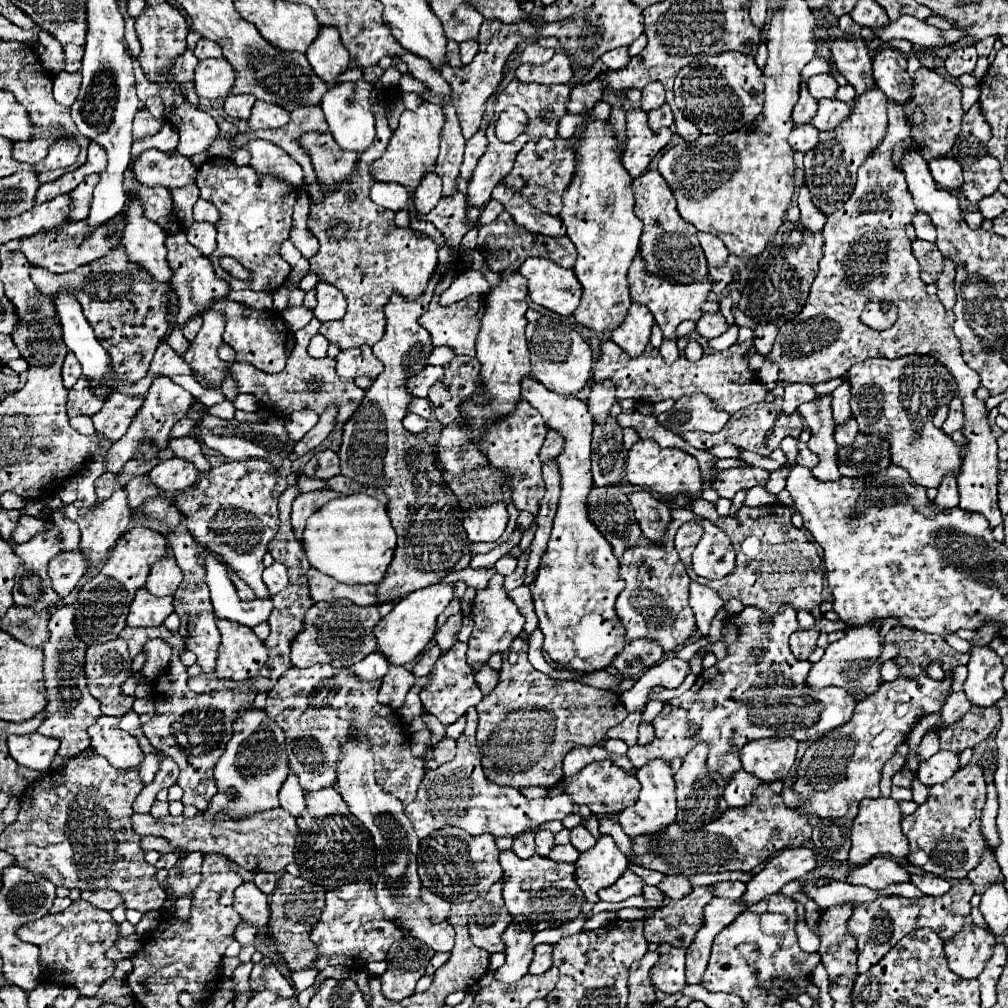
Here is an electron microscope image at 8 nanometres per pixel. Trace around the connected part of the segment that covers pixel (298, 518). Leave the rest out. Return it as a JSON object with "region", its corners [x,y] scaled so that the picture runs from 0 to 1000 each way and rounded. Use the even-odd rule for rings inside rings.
{"region":[[[320,485],[320,487],[311,487],[311,489],[299,489],[293,497],[291,497],[291,507],[289,507],[289,519],[291,519],[291,527],[293,533],[299,535],[301,533],[301,525],[303,525],[303,517],[307,515],[307,511],[311,511],[314,505],[318,505],[324,497],[336,493],[338,489],[330,489],[328,485]]]}

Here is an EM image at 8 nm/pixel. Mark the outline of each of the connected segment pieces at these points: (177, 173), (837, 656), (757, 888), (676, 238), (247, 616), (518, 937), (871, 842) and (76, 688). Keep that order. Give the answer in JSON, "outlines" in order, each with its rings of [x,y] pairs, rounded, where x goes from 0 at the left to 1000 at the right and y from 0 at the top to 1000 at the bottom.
{"outlines":[[[[148,148],[142,154],[138,154],[130,162],[130,168],[138,182],[146,186],[162,184],[166,188],[191,182],[193,172],[195,172],[195,168],[186,156],[180,156],[180,154],[168,156],[166,152],[156,150],[156,148]]],[[[856,620],[856,622],[842,622],[838,626],[838,632],[824,638],[818,644],[818,650],[814,652],[814,656],[805,660],[805,666],[801,670],[799,680],[807,682],[807,684],[816,684],[816,682],[836,682],[840,686],[850,684],[856,689],[868,688],[870,680],[874,680],[874,644],[876,644],[878,636],[874,636],[872,630],[872,620]]],[[[789,840],[789,842],[779,842],[763,856],[759,858],[757,864],[753,864],[743,876],[741,884],[735,890],[741,898],[753,896],[757,890],[763,890],[771,886],[777,878],[783,874],[795,872],[803,864],[807,864],[813,858],[811,846],[805,840]]],[[[640,170],[628,180],[630,191],[630,213],[638,219],[636,253],[642,261],[642,269],[654,275],[664,275],[674,281],[688,281],[689,277],[701,275],[701,259],[691,239],[691,227],[680,221],[672,211],[668,191],[654,170]]],[[[203,545],[199,549],[199,555],[205,564],[205,580],[209,584],[209,598],[213,604],[213,610],[219,614],[227,614],[245,622],[253,622],[267,614],[271,606],[269,592],[253,594],[253,600],[243,600],[237,596],[235,586],[231,578],[227,576],[225,563],[219,561],[211,551],[207,551]]],[[[509,910],[497,932],[501,934],[501,957],[491,963],[491,971],[511,975],[523,967],[529,953],[529,918],[521,910]]],[[[858,793],[852,799],[852,807],[844,820],[844,844],[842,844],[842,856],[854,858],[870,848],[884,848],[884,850],[900,850],[902,836],[900,830],[894,826],[894,803],[888,793]]],[[[74,600],[63,602],[53,608],[49,614],[49,636],[43,640],[45,644],[45,680],[47,680],[47,691],[49,699],[45,701],[49,705],[49,711],[41,717],[37,723],[39,727],[57,731],[61,735],[59,749],[70,751],[72,747],[80,747],[80,743],[88,741],[88,729],[86,723],[100,711],[98,697],[88,691],[86,678],[84,678],[84,646],[86,640],[78,636],[72,620],[72,606]]]]}

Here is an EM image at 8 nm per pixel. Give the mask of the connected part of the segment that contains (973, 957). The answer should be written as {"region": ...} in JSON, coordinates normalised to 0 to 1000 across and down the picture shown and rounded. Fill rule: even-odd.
{"region":[[[959,918],[938,936],[939,955],[945,965],[957,971],[967,971],[977,961],[977,955],[985,947],[987,928],[973,918]]]}

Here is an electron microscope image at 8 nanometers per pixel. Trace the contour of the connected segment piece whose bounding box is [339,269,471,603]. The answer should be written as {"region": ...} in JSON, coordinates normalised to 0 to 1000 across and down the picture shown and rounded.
{"region":[[[432,267],[418,295],[402,299],[396,291],[390,291],[388,299],[382,303],[382,332],[370,342],[370,352],[382,362],[382,368],[370,378],[356,406],[342,420],[336,447],[338,471],[356,477],[362,483],[376,483],[386,493],[386,513],[394,527],[394,545],[386,570],[374,584],[378,598],[426,582],[443,568],[465,563],[467,557],[465,537],[459,525],[459,507],[455,505],[453,493],[439,477],[438,467],[432,463],[426,449],[428,441],[402,428],[398,422],[408,398],[402,378],[424,362],[424,354],[430,348],[428,334],[414,316],[426,305],[434,273],[436,269]]]}

